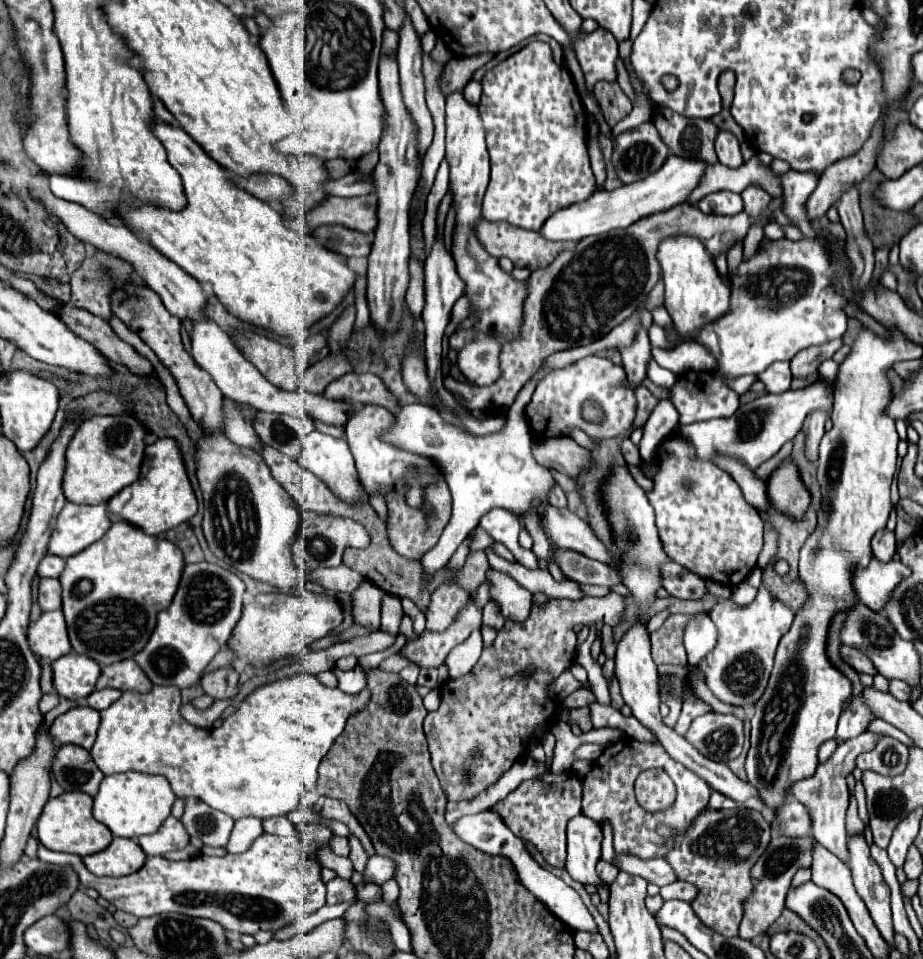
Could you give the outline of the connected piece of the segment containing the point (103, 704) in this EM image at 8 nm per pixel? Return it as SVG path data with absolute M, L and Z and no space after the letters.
M107 688L107 690L95 690L95 692L91 692L91 694L87 696L87 704L89 704L91 708L95 708L97 712L101 712L101 710L109 708L119 696L121 696L119 690L111 690L111 688Z

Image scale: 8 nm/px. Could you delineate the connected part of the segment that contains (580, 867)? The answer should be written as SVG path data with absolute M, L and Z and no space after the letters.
M575 816L575 820L569 822L567 826L567 872L575 882L593 884L593 886L605 886L609 888L607 882L603 882L595 870L595 864L601 858L601 842L603 842L603 832L595 820L587 816Z

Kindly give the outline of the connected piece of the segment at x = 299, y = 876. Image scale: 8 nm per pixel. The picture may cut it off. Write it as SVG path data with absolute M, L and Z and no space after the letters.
M261 834L247 852L243 854L225 854L225 856L195 856L189 860L167 860L161 856L147 858L145 866L137 870L135 874L123 876L123 878L97 878L93 876L81 858L73 854L53 852L39 844L37 858L43 862L55 862L55 864L71 864L75 872L79 872L79 880L85 888L95 888L99 896L103 896L109 904L113 904L117 910L135 914L135 916L155 916L163 912L179 912L185 916L195 918L209 918L217 924L221 924L229 932L239 934L255 934L261 930L279 930L283 926L289 926L297 918L305 918L319 910L325 904L325 884L321 880L321 866L313 860L307 862L305 868L299 866L299 860L303 856L303 848L299 848L299 840L295 836L273 836L273 834Z

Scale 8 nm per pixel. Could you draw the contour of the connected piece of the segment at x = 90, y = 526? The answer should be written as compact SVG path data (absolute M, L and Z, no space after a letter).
M67 502L57 516L55 530L47 544L47 554L69 558L103 538L111 526L105 508L105 502L97 506L77 506Z

